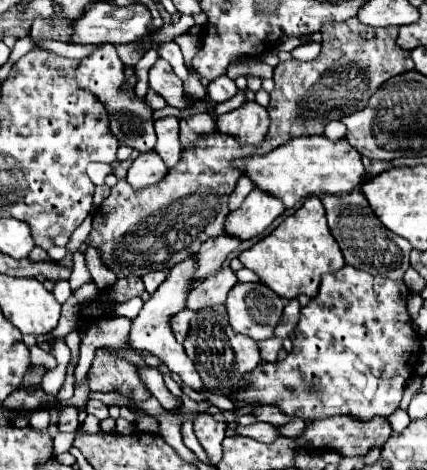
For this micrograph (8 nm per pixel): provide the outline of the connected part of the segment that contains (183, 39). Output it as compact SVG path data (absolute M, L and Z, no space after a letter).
M186 34L180 35L177 39L174 40L181 48L184 63L188 67L191 65L193 57L199 50L199 45L201 43L200 37L190 37Z

